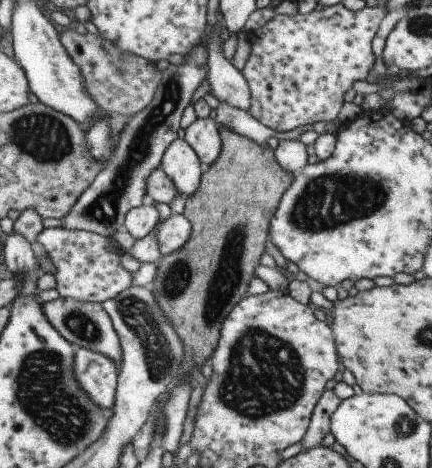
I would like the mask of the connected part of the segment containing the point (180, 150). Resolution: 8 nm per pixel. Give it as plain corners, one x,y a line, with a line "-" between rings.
186,139
177,140
169,148
162,166
179,188
179,198
171,204
175,213
186,214
189,198
201,190
205,174
201,163
201,156

